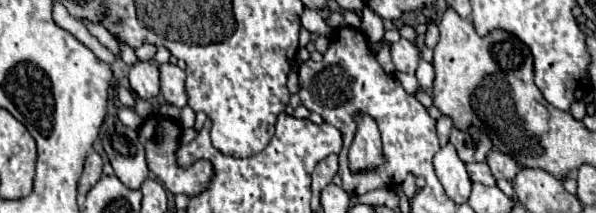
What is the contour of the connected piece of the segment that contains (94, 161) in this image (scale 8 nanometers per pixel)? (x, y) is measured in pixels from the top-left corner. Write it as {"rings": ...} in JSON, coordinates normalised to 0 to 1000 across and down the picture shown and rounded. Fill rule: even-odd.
{"rings":[[[154,709],[148,737],[144,737],[144,775],[141,775],[141,812],[134,831],[134,859],[131,859],[131,906],[134,915],[144,915],[158,869],[161,850],[171,831],[171,737]]]}

